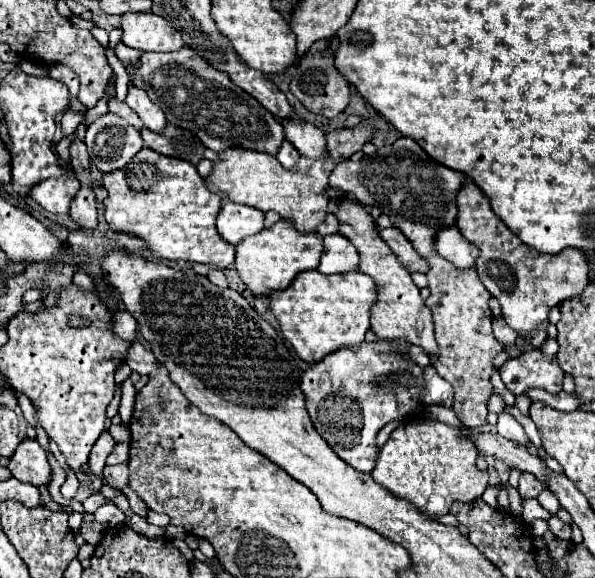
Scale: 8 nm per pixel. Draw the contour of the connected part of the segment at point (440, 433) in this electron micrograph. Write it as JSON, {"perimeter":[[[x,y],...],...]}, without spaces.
{"perimeter":[[[408,420],[408,422],[400,424],[396,430],[392,430],[388,442],[380,448],[376,466],[372,470],[372,478],[380,486],[390,490],[396,498],[402,498],[402,500],[414,504],[428,518],[438,518],[442,514],[448,514],[452,502],[456,502],[456,500],[472,502],[472,500],[480,498],[482,492],[486,490],[488,474],[480,472],[476,468],[476,458],[478,458],[478,452],[474,448],[474,444],[466,442],[466,438],[462,438],[462,434],[454,426],[434,422],[434,420]]]}

